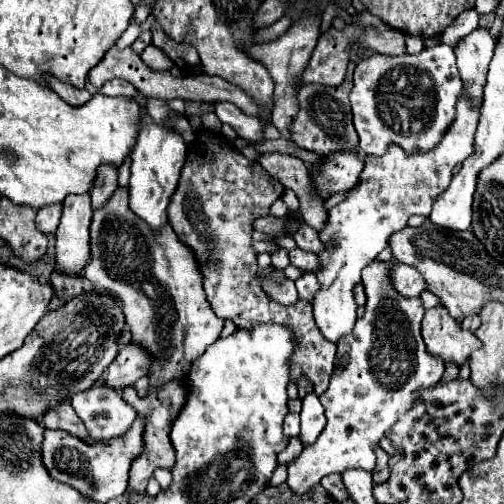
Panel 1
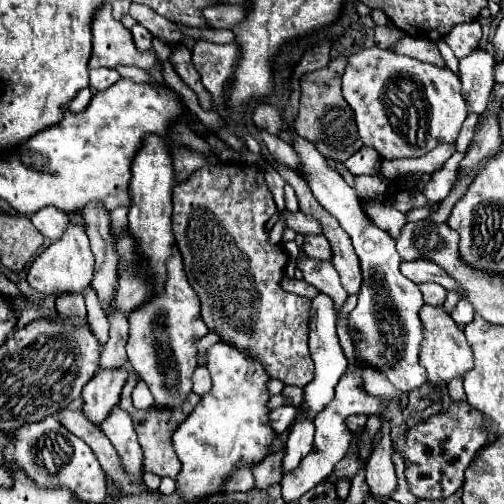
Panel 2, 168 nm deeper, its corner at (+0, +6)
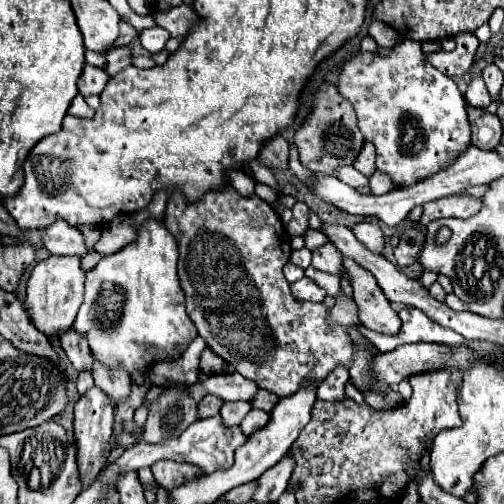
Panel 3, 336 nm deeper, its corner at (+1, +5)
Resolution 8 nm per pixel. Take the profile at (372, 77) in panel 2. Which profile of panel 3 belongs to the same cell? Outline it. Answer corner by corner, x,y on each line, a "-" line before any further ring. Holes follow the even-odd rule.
403,40
401,44
393,46
389,54
359,52
343,64
337,90
353,104
359,130
365,134
365,140
373,142
377,148
377,170
383,170
391,176
393,188
413,186
437,170
443,170
467,148
471,140
467,102
463,94
459,92
453,78
441,74
437,68
425,62
421,42

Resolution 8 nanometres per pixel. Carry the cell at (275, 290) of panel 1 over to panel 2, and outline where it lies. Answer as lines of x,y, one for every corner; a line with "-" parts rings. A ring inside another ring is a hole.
284,277
282,279
282,289
284,291
288,291
288,293
294,293
294,295
302,295
302,297
308,297
308,299
312,299
312,297
316,297
318,295
318,289
314,289
310,283
306,283
304,279
290,279
290,277

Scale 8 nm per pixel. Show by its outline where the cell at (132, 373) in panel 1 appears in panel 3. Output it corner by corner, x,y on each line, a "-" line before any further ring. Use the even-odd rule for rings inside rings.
93,386
85,396
81,396
75,404
75,444
77,444
77,460
81,464
81,482
83,486
89,486
101,468
107,462
107,456
111,454
109,438
113,434
113,402
103,390

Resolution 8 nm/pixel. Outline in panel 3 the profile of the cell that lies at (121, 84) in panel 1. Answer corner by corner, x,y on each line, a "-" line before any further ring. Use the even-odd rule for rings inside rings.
85,64
85,70
83,70
81,82
79,82
79,94
83,94
83,96
101,94
103,88
107,86
109,78
111,78
111,76
109,76
103,68
95,68
95,66

